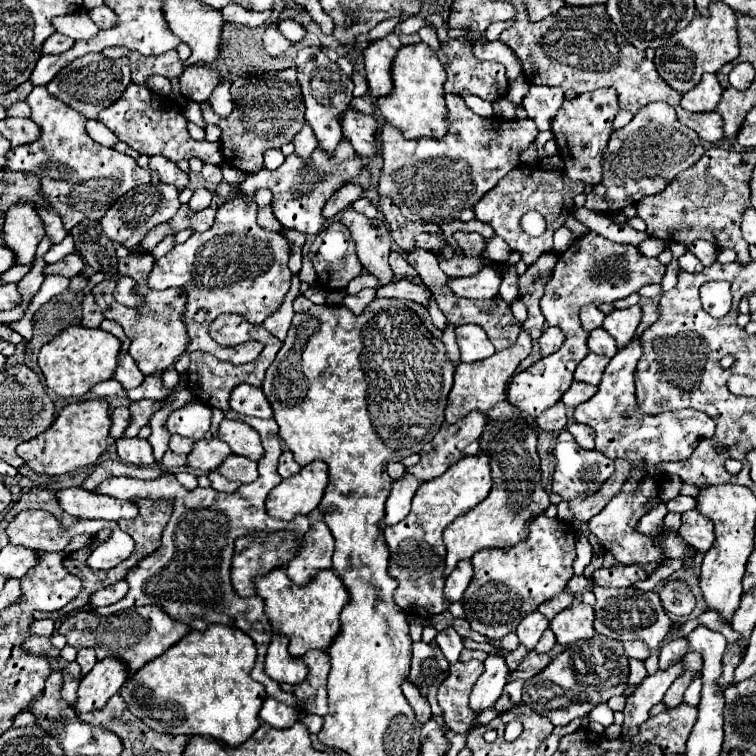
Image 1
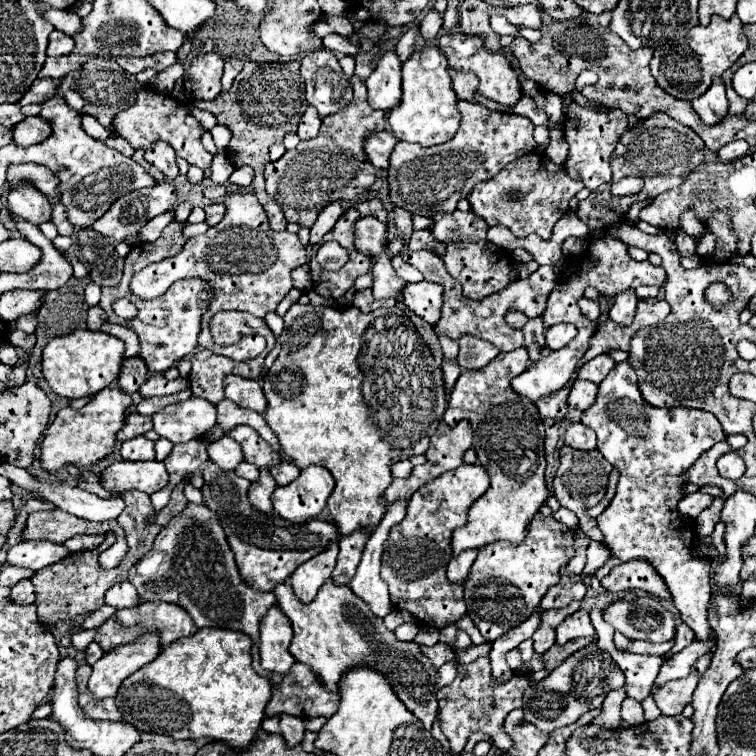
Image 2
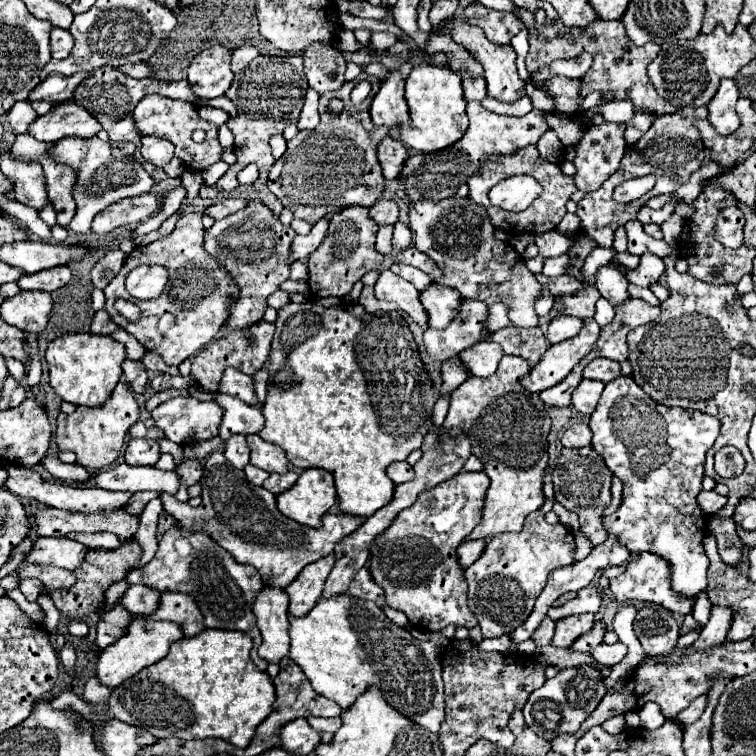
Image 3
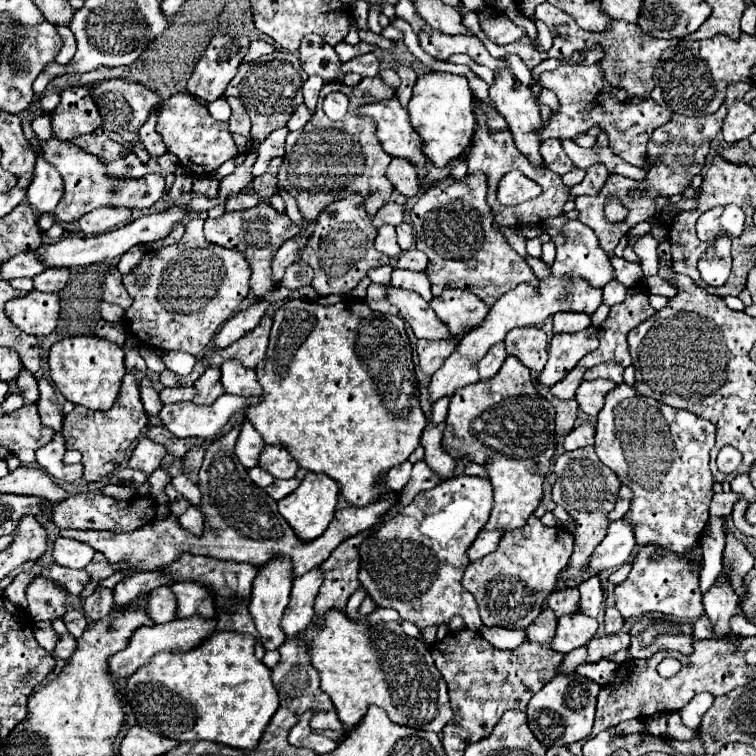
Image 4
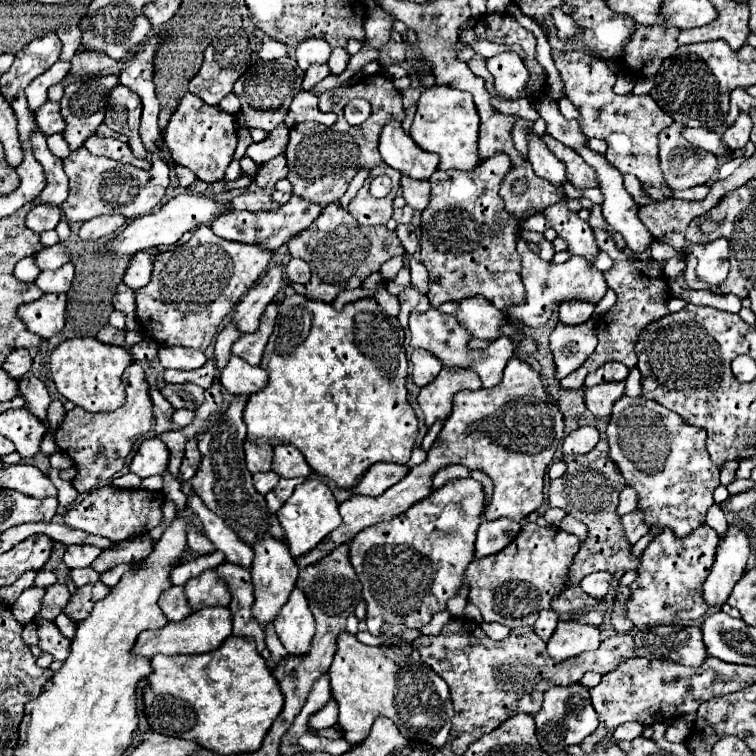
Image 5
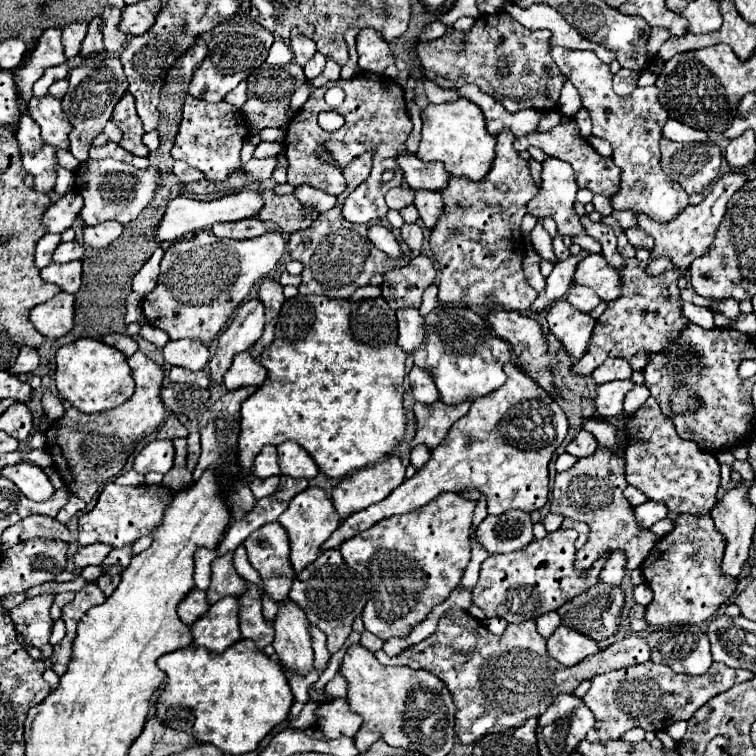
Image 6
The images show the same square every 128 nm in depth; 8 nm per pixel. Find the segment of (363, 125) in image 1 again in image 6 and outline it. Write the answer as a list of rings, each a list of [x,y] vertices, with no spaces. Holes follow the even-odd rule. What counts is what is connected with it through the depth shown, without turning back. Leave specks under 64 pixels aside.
[[[416,192],[414,206],[418,208],[424,226],[426,226],[428,230],[432,230],[432,228],[438,224],[440,216],[442,216],[444,200],[442,200],[440,192]]]

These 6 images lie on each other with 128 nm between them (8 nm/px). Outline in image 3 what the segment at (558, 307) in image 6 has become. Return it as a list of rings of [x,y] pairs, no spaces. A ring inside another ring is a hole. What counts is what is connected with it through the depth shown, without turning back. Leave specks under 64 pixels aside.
[[[594,318],[584,320],[584,328],[580,330],[580,334],[576,334],[570,340],[552,344],[548,348],[540,364],[532,368],[530,374],[522,380],[522,386],[528,392],[540,394],[542,390],[562,382],[570,374],[570,370],[580,362],[580,358],[594,348],[598,334],[600,334],[600,326],[596,324],[596,320]]]

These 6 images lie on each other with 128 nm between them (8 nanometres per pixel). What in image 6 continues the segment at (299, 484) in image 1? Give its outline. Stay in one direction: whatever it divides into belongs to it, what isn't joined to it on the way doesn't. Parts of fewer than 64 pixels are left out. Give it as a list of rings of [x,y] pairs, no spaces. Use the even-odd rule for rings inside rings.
[[[306,488],[304,492],[300,492],[300,496],[296,496],[296,500],[292,500],[288,510],[284,514],[280,514],[278,522],[288,530],[288,536],[290,536],[290,564],[292,564],[294,574],[298,576],[308,564],[312,564],[322,554],[320,546],[338,528],[340,518],[336,516],[336,510],[332,508],[332,502],[326,498],[324,490]]]

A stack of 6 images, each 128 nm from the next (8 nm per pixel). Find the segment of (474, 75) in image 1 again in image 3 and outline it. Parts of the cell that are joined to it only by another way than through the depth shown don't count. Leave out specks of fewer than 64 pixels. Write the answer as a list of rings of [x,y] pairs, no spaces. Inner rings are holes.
[[[448,18],[446,22],[452,22],[452,28],[448,30],[452,40],[456,44],[464,46],[466,50],[470,50],[476,56],[476,60],[484,66],[484,74],[486,74],[486,82],[488,82],[488,96],[492,96],[492,98],[496,98],[500,102],[516,102],[526,94],[524,82],[520,80],[518,70],[516,70],[516,52],[514,52],[512,46],[496,46],[496,44],[492,44],[478,26],[468,24],[466,20]]]

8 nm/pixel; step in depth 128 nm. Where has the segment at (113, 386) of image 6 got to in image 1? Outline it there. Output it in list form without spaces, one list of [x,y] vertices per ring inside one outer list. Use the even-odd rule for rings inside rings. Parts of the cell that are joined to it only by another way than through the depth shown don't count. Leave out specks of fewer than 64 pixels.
[[[72,326],[58,334],[38,352],[38,366],[44,374],[46,386],[62,398],[82,396],[102,380],[110,380],[116,370],[116,360],[120,352],[120,340],[100,328]]]

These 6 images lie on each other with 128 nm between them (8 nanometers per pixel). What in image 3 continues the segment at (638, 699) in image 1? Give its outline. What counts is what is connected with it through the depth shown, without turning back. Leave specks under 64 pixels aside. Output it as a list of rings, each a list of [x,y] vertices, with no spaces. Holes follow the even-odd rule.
[[[712,606],[710,620],[702,628],[700,638],[690,648],[710,648],[712,644],[722,644],[726,640],[730,626],[732,626],[732,610],[726,606]]]

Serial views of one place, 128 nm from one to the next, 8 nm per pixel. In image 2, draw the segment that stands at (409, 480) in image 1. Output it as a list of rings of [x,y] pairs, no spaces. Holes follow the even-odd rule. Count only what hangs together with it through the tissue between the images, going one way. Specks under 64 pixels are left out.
[[[396,502],[392,508],[384,514],[380,524],[374,528],[366,550],[362,554],[362,562],[358,564],[358,572],[350,582],[350,590],[362,598],[370,610],[384,618],[392,612],[392,602],[388,594],[388,584],[380,578],[380,556],[382,556],[382,544],[388,538],[388,532],[392,526],[396,526],[406,516],[406,502]]]

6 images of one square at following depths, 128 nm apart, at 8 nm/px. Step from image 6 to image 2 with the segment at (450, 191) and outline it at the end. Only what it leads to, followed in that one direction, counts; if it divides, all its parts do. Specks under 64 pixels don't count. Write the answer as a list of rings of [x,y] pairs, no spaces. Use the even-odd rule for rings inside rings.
[[[454,210],[452,214],[436,212],[432,214],[432,220],[434,222],[428,226],[428,230],[432,232],[432,238],[436,242],[448,244],[446,250],[440,254],[440,258],[444,260],[446,270],[462,284],[464,296],[472,300],[482,300],[490,294],[504,290],[510,284],[510,270],[512,270],[510,260],[514,258],[508,250],[498,248],[486,238],[486,232],[490,226],[480,216],[476,216],[474,212]],[[511,309],[510,313],[506,314],[505,320],[512,328],[522,329],[529,319],[523,312]]]

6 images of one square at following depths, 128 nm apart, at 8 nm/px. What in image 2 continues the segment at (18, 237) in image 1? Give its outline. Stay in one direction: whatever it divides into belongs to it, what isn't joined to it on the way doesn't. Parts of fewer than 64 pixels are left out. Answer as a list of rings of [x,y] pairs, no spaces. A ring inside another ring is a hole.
[[[20,182],[20,184],[12,186],[12,190],[8,194],[8,204],[10,204],[10,214],[20,216],[36,226],[50,220],[52,206],[50,206],[48,198],[40,190],[34,188],[34,184]]]

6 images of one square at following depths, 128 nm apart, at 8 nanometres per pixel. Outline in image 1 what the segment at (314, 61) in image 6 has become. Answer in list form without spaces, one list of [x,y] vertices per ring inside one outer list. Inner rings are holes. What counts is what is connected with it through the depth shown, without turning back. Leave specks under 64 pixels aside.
[[[304,124],[304,128],[296,134],[296,138],[292,140],[292,144],[296,146],[296,152],[302,156],[302,160],[310,160],[310,154],[312,154],[314,148],[318,146],[316,134],[312,132],[310,124]]]

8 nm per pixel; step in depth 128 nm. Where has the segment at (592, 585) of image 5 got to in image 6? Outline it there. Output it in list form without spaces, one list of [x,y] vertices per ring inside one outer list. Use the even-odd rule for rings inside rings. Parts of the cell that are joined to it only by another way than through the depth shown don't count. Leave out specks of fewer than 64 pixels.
[[[616,550],[610,554],[606,566],[600,572],[600,582],[606,584],[620,584],[626,574],[626,554],[622,550]]]

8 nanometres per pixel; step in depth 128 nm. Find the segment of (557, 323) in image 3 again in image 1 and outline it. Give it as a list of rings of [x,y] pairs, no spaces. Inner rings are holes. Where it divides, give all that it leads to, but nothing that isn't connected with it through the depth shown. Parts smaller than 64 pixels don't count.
[[[548,328],[540,336],[540,348],[542,348],[544,356],[554,354],[562,344],[564,344],[564,332],[560,332],[560,328]]]

